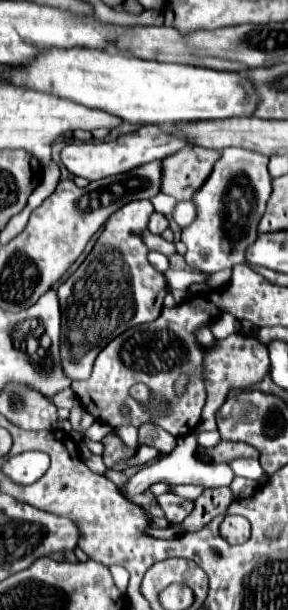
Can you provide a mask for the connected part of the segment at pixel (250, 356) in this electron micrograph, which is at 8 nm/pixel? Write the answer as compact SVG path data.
M235 332L223 340L217 340L215 346L203 348L203 382L207 392L205 408L213 410L221 408L229 390L247 390L259 384L269 372L271 372L271 362L267 346L261 344L255 336Z

